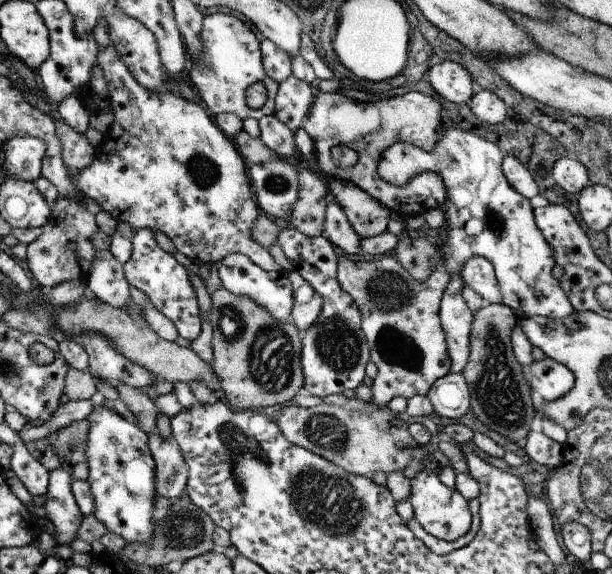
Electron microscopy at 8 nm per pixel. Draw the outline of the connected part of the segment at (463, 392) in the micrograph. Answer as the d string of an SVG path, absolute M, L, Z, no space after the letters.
M449 372L439 378L427 393L435 413L459 419L470 409L471 392L462 372Z

